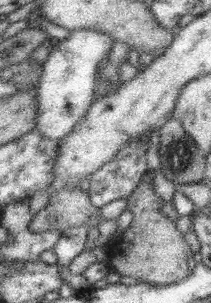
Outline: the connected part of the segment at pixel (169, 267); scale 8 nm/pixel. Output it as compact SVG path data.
M144 179L136 192L127 199L129 211L133 214L130 226L124 231L123 239L118 243L120 255L124 257L112 257L112 265L118 273L139 277L144 283L156 283L167 286L182 282L192 273L192 257L194 251L188 245L184 233L178 229L176 222L171 221L162 212L166 201L156 193L154 181Z

